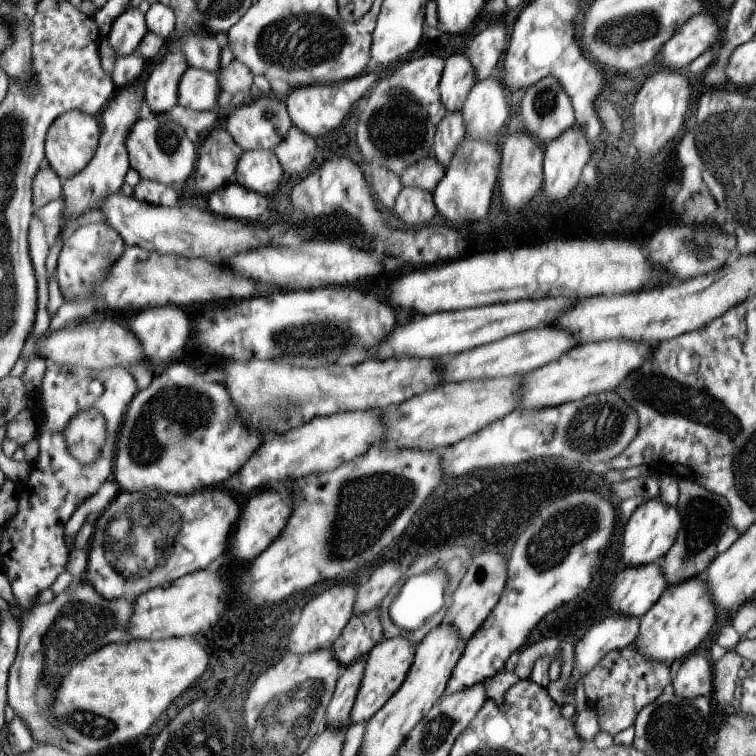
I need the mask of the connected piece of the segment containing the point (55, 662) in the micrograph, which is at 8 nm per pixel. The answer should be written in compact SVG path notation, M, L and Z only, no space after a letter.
M73 580L63 592L55 594L51 602L35 605L23 614L19 625L16 654L8 669L6 704L15 712L14 716L23 720L35 742L59 748L64 748L69 743L56 725L46 724L46 718L51 719L49 712L53 706L55 690L59 688L57 684L73 665L71 656L79 656L80 659L97 648L103 648L109 642L115 644L129 640L127 622L131 610L133 604L129 600L105 600L97 596L87 582Z

